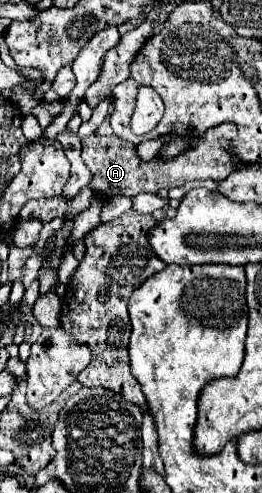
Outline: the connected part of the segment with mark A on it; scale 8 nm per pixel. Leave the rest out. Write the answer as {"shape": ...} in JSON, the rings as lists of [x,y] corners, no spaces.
{"shape":[[[224,122],[224,124],[208,130],[206,136],[198,142],[196,148],[190,148],[188,152],[176,156],[174,160],[156,158],[156,160],[150,160],[150,162],[140,160],[138,154],[136,154],[136,148],[122,144],[122,140],[116,138],[116,136],[100,138],[98,134],[90,134],[86,140],[82,140],[82,160],[86,160],[86,166],[94,174],[92,182],[86,188],[82,188],[72,202],[66,202],[60,196],[50,198],[50,200],[30,200],[22,208],[20,218],[22,220],[50,222],[52,218],[62,216],[62,214],[82,212],[84,208],[88,208],[94,192],[104,196],[104,198],[112,198],[112,196],[118,196],[118,194],[132,198],[132,196],[142,194],[142,192],[158,192],[162,188],[168,190],[168,188],[174,188],[174,186],[184,186],[186,182],[196,180],[196,178],[200,178],[200,180],[224,180],[226,176],[232,174],[234,164],[232,164],[230,154],[220,146],[220,138],[234,136],[234,134],[236,134],[236,124]]]}

